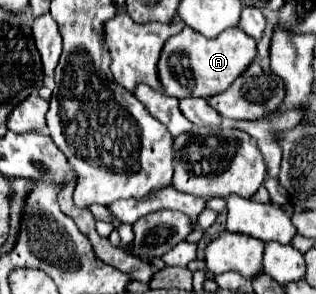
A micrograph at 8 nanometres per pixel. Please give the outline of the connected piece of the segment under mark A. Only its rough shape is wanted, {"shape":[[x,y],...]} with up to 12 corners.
{"shape":[[185,27],[165,43],[165,95],[223,93],[257,55],[239,27]]}

